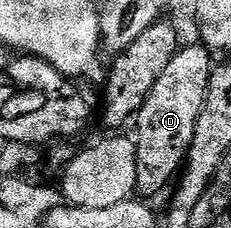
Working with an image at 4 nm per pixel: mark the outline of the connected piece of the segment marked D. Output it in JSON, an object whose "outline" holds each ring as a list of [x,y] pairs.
{"outline":[[[202,44],[186,46],[176,50],[169,64],[165,64],[165,72],[161,72],[153,84],[137,115],[139,138],[135,148],[135,190],[138,193],[155,194],[171,177],[172,181],[180,173],[187,149],[191,147],[195,125],[209,88],[213,54]]]}

